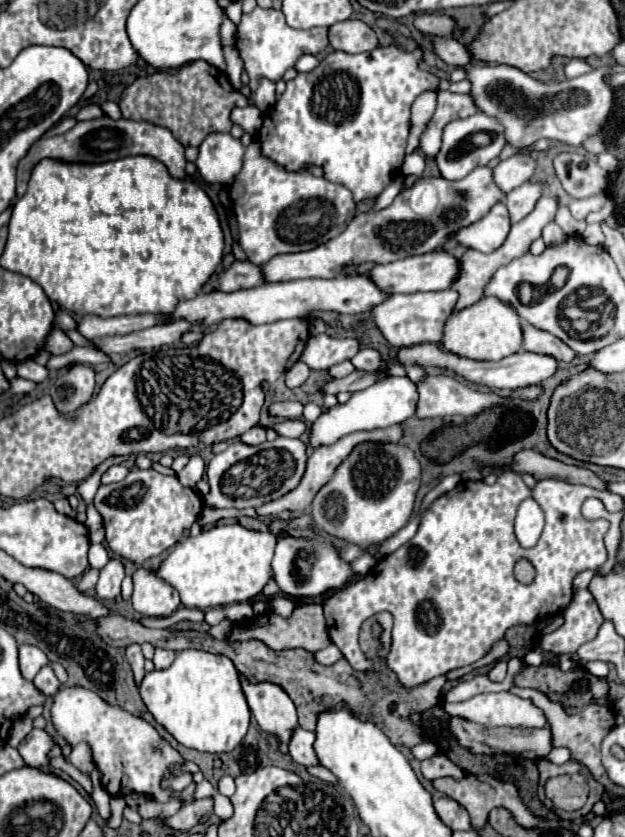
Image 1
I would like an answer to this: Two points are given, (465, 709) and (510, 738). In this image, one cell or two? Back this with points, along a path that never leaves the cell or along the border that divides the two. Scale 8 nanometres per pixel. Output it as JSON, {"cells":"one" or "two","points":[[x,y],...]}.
{"cells":"two","points":[[452,716],[458,716],[472,721],[472,723],[483,725],[489,730],[500,727],[520,728],[521,730],[537,729],[548,725]]}

